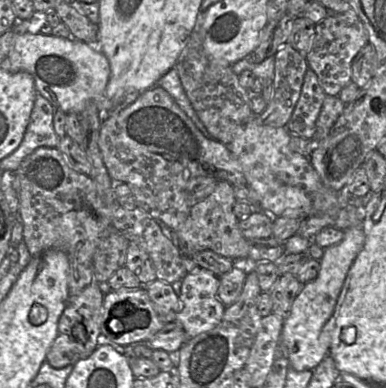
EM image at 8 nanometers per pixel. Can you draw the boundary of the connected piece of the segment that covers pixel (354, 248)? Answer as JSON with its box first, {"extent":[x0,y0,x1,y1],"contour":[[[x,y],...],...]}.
{"extent":[281,227,364,371],"contour":[[[360,227],[348,228],[343,239],[324,249],[317,277],[304,284],[284,318],[281,340],[286,347],[289,366],[296,371],[313,370],[329,354],[330,335],[324,326],[332,316],[346,275],[361,251],[364,233]]]}

